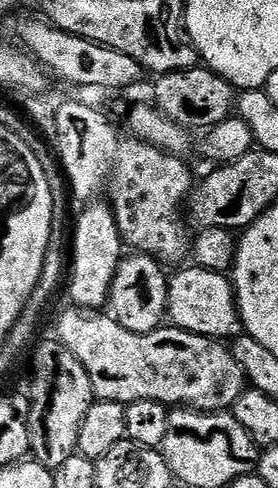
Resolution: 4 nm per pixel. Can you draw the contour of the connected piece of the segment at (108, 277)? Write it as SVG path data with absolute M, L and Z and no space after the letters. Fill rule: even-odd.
M93 202L86 208L89 209L77 220L77 229L71 232L71 271L67 284L69 280L69 296L78 309L101 310L109 303L109 291L123 259L123 241L108 203Z

